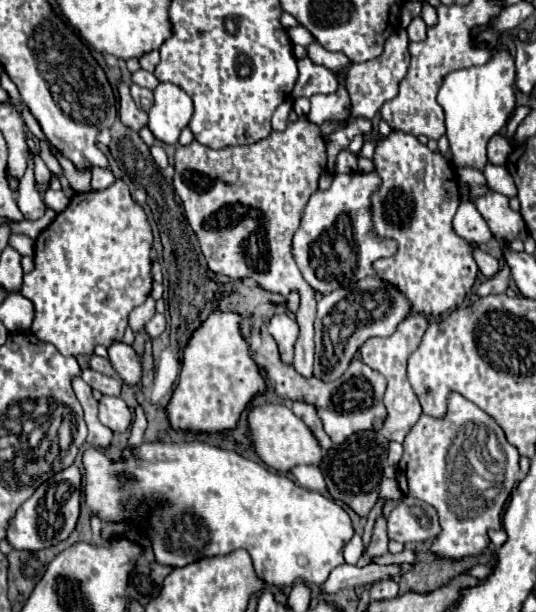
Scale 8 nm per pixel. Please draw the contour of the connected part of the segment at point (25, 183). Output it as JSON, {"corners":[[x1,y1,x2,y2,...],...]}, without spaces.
{"corners":[[30,152,30,162,26,168,26,174,20,180,18,208,22,210,26,220,38,220,46,212,46,204,42,202,42,196,36,190,36,182,34,182,34,154,32,152]]}

